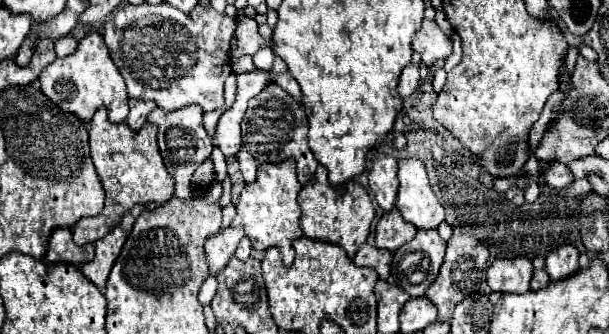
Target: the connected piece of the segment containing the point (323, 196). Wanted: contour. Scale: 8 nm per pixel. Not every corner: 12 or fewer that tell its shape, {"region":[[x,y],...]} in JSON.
{"region":[[326,167],[302,187],[302,231],[344,247],[366,243],[374,207],[350,181],[332,187]]}

